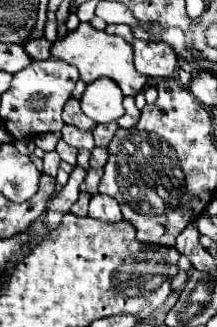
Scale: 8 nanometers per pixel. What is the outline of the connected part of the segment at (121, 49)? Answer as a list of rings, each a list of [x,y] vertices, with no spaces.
[[[88,22],[80,24],[78,30],[70,32],[64,40],[56,40],[52,46],[52,56],[58,56],[64,62],[70,62],[72,66],[76,66],[80,70],[80,80],[84,80],[86,84],[94,82],[96,78],[102,78],[102,76],[112,78],[122,88],[124,96],[136,96],[148,84],[148,76],[140,74],[134,68],[134,50],[132,50],[130,42],[122,36],[94,30]]]

